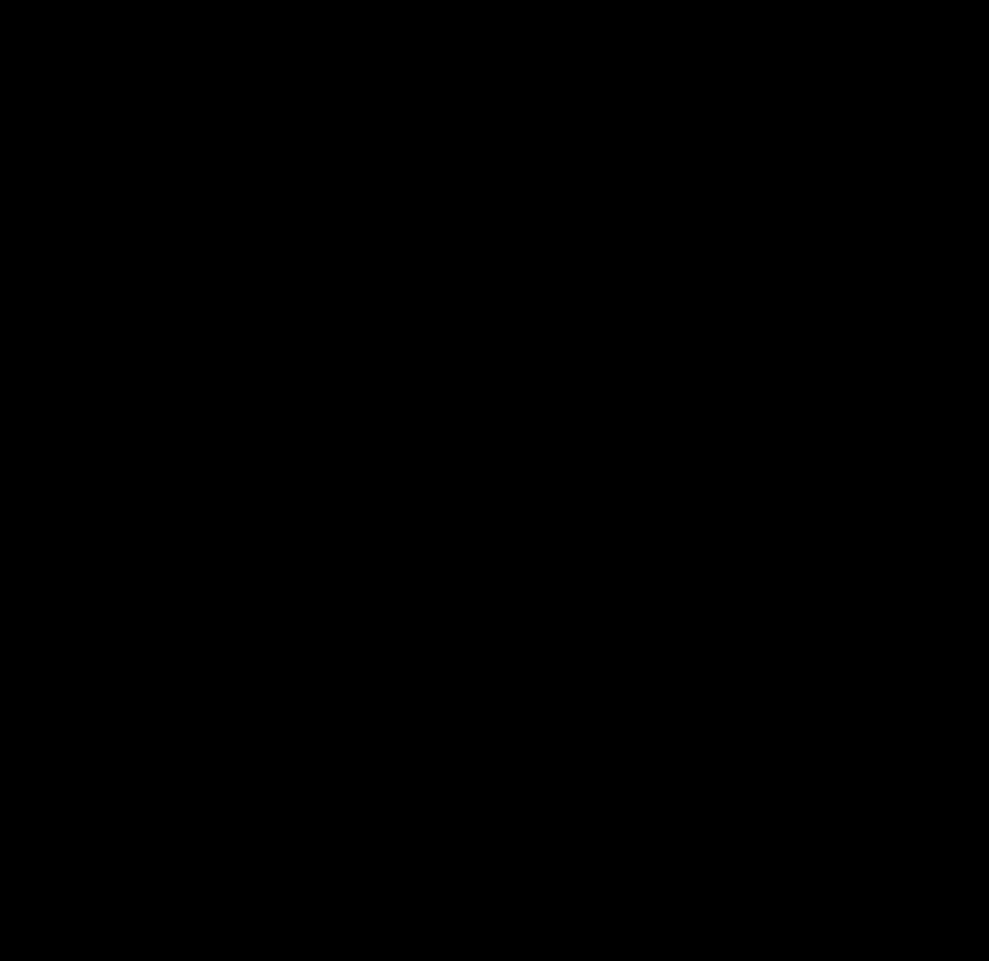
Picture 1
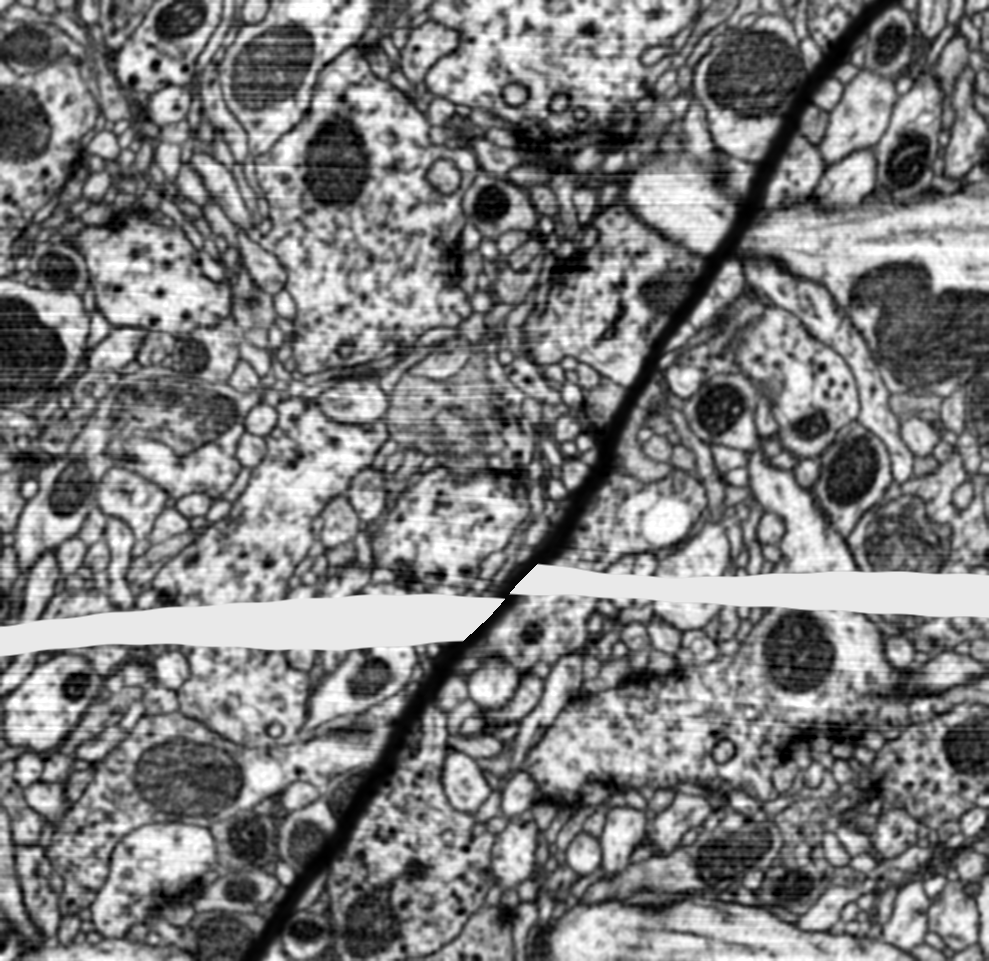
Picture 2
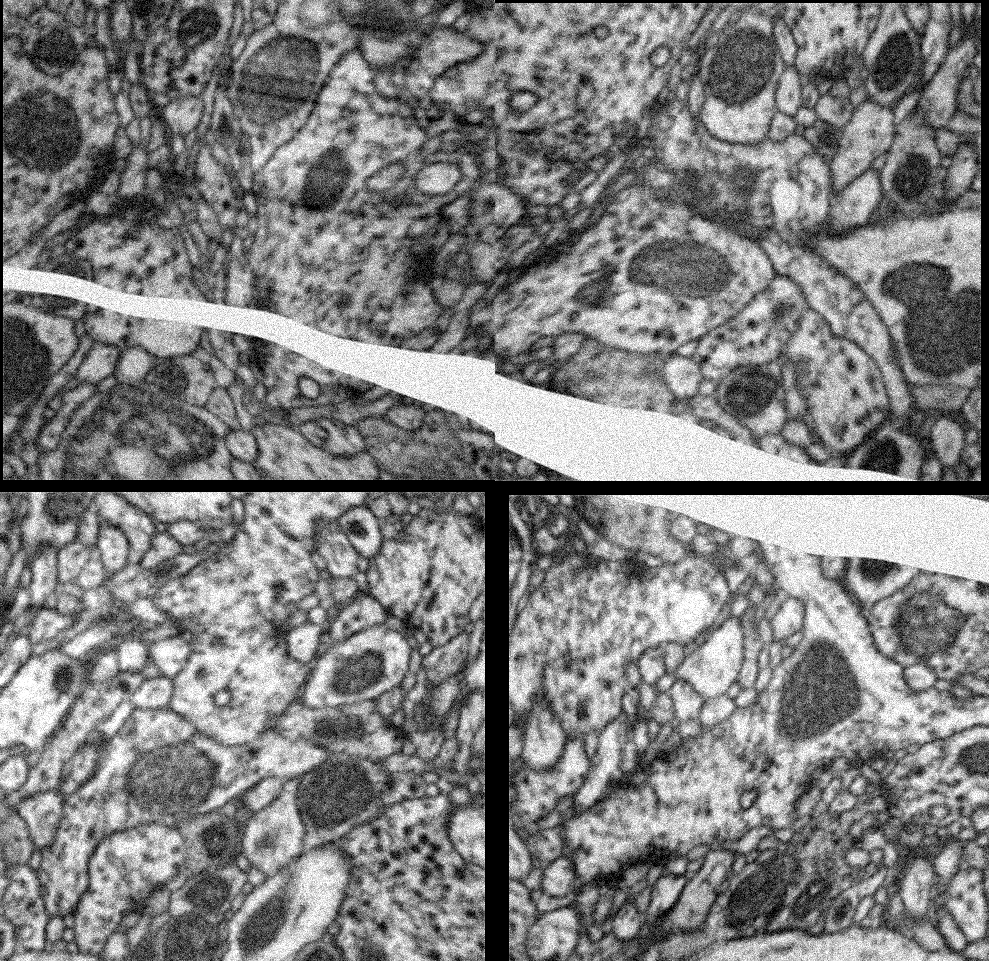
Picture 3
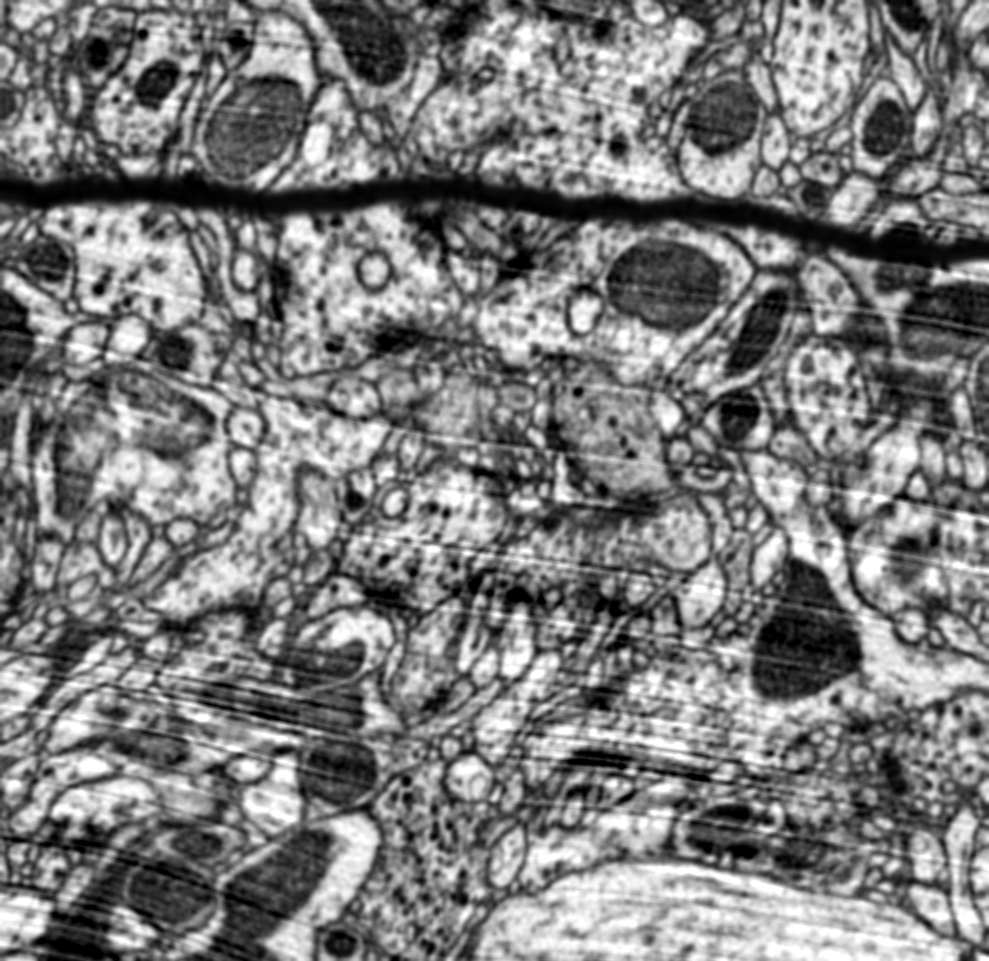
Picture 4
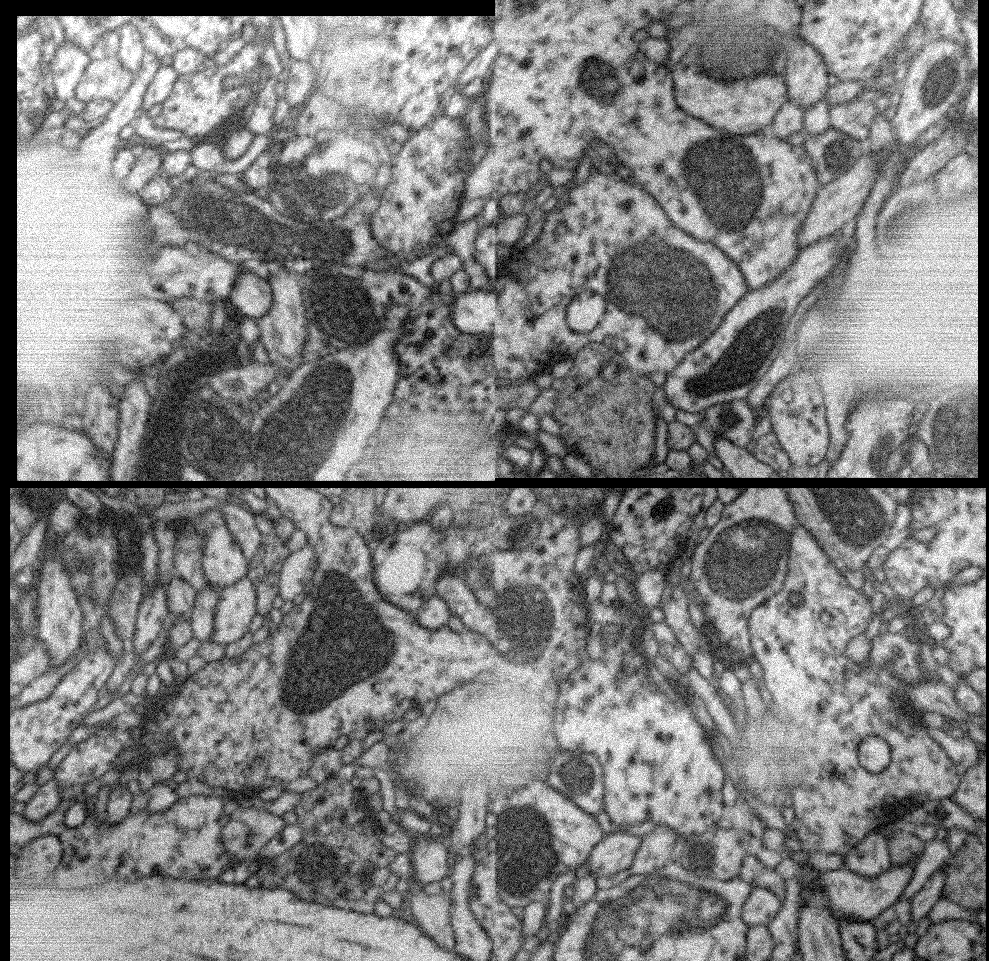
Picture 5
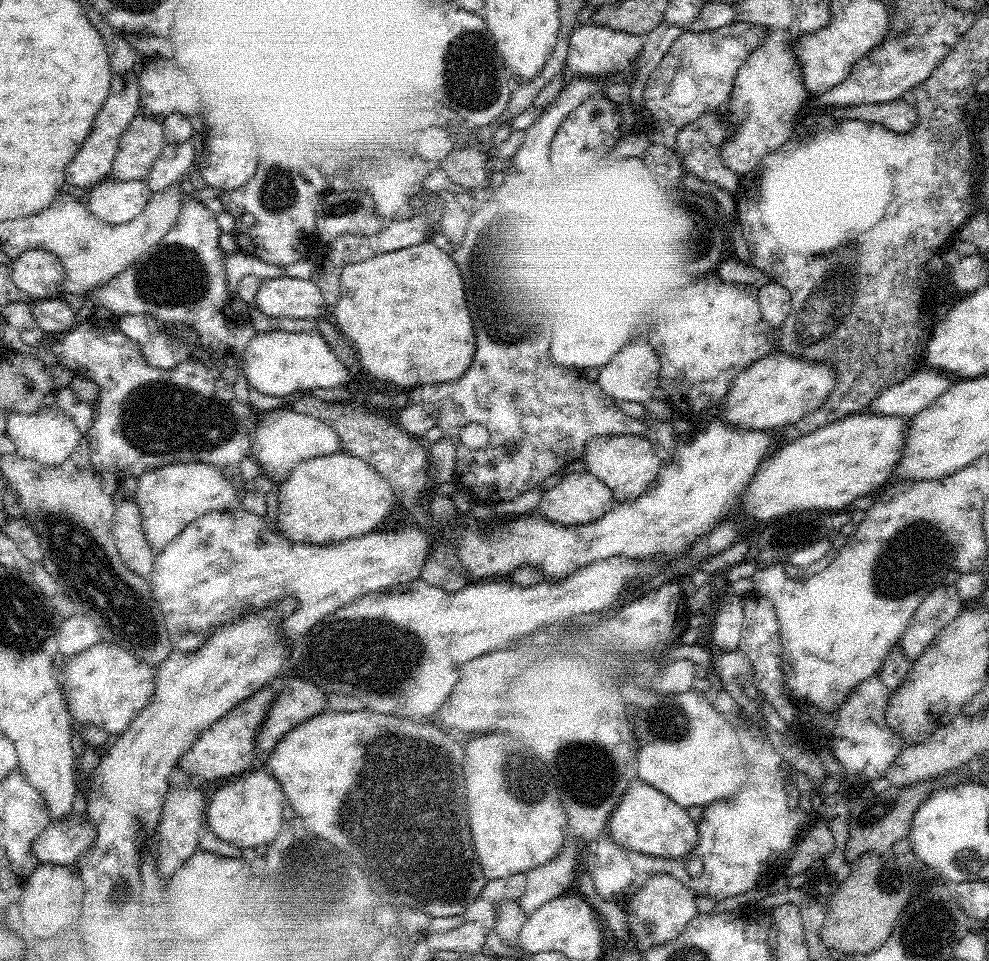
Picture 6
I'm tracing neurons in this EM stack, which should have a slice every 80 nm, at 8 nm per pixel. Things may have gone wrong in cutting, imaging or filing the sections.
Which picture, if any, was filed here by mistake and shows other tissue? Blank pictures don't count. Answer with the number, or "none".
6

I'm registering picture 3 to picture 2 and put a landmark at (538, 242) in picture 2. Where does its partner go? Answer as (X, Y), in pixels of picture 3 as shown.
(523, 235)

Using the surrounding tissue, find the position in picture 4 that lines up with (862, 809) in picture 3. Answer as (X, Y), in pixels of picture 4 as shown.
(864, 778)

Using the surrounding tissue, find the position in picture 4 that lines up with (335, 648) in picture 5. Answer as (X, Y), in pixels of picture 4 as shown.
(807, 645)

